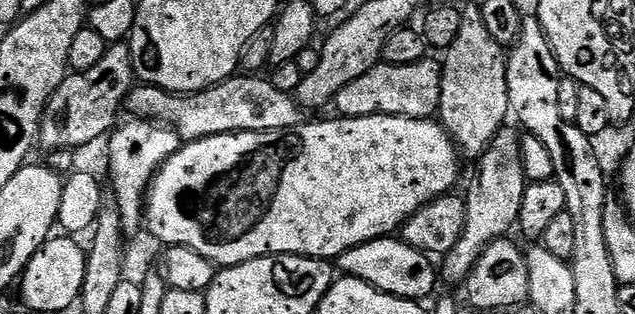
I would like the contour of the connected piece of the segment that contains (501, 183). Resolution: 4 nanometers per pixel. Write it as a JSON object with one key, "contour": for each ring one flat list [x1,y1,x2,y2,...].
{"contour":[[502,129,488,142,488,148,475,160,476,172,468,183,468,195,463,196,466,209,466,221,462,229,462,237,450,249,450,253,442,256,439,264,438,275,441,280,448,283,463,284,472,272,474,265,478,263,478,257,486,253,486,249,494,241,505,238,508,230,515,228,520,221,522,209,522,197,526,180,520,157,521,136,515,135,509,129]]}

